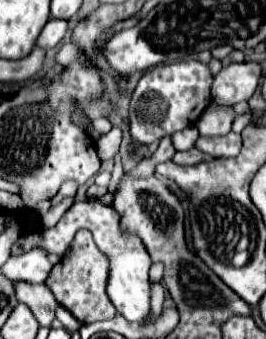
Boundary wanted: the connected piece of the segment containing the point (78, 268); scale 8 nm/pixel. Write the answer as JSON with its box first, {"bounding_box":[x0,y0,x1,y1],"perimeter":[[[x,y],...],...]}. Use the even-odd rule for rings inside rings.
{"bounding_box":[46,229,116,323],"perimeter":[[[82,229],[76,233],[76,237],[72,241],[70,255],[54,265],[50,277],[46,279],[46,285],[54,293],[56,301],[62,307],[66,307],[80,323],[94,323],[100,319],[112,319],[116,315],[116,309],[110,303],[110,297],[106,293],[108,275],[110,275],[108,257],[98,249],[92,233]]]}

